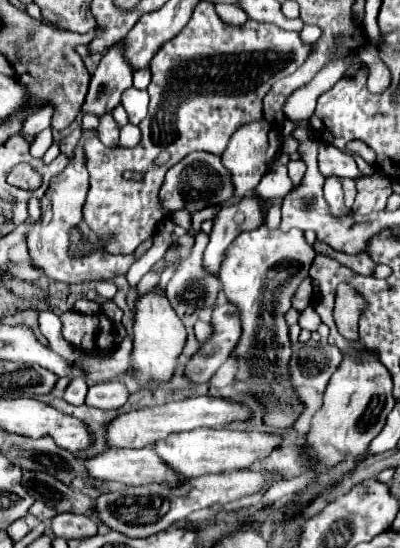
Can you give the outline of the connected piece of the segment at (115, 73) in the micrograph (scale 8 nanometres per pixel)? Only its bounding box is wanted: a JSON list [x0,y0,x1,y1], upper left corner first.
[80,43,132,117]

